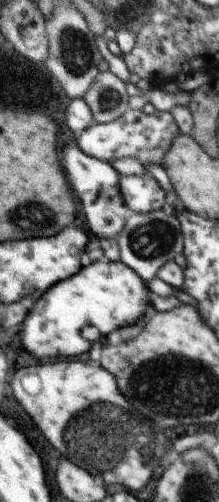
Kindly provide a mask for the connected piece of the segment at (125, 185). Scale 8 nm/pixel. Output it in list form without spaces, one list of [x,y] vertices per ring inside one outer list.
[[[121,175],[120,193],[133,213],[145,214],[162,210],[166,193],[150,175]]]

